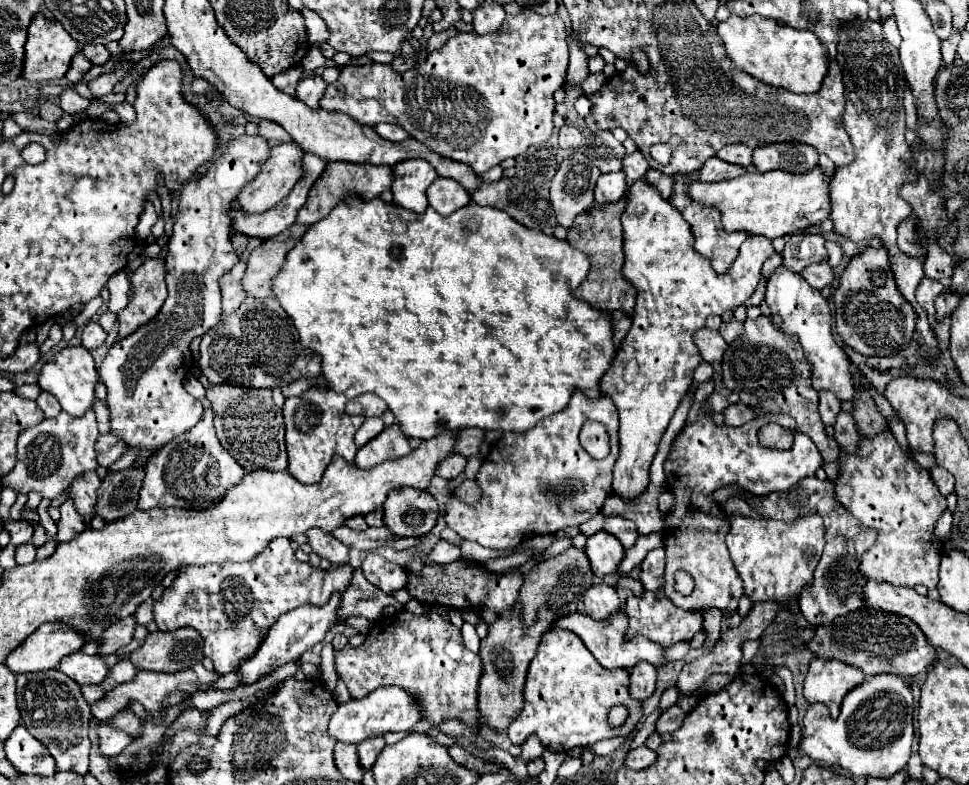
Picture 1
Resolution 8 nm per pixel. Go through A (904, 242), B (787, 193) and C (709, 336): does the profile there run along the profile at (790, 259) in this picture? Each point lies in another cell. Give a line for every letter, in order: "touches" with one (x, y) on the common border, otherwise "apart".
A: apart
B: touches (794, 232)
C: apart

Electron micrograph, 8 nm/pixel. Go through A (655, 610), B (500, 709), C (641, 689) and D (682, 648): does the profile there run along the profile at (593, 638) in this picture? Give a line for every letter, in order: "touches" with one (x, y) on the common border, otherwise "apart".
A: touches (640, 634)
B: touches (561, 617)
C: touches (644, 661)
D: touches (664, 655)

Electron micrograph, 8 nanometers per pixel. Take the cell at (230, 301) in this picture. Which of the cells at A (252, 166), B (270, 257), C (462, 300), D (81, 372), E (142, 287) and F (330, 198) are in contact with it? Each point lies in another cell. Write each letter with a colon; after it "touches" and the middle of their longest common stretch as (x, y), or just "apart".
A: touches (221, 298)
B: touches (246, 292)
C: touches (298, 334)
D: apart
E: apart
F: apart

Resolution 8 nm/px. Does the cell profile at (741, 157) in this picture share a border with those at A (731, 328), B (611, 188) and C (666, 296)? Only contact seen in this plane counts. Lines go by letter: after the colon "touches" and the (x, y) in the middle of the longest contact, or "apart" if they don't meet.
A: apart
B: apart
C: apart

